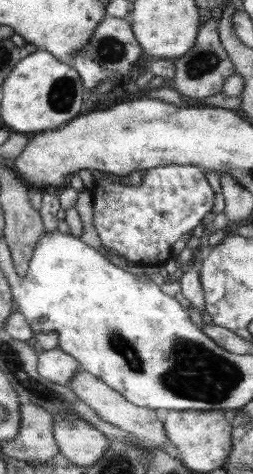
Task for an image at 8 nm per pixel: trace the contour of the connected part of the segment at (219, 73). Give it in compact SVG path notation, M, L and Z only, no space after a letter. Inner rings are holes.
M211 21L200 27L196 36L195 44L187 54L175 59L175 90L181 95L189 98L199 99L206 96L215 96L222 94L223 84L234 72L234 64L231 62L227 51L223 48L222 42L218 35L218 25Z

